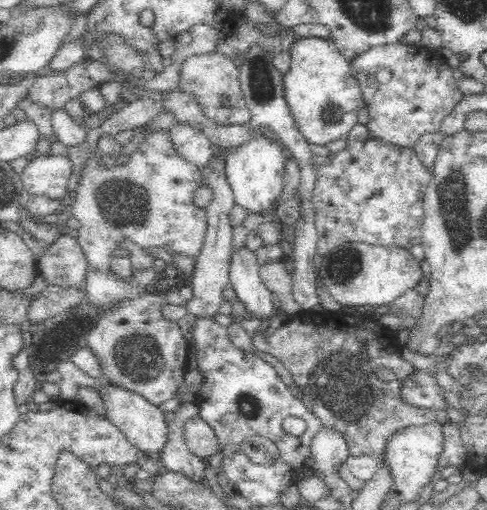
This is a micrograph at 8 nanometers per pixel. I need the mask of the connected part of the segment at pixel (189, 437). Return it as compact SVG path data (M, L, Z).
M198 414L189 417L183 424L184 442L195 457L209 458L219 450L215 432L203 422Z

